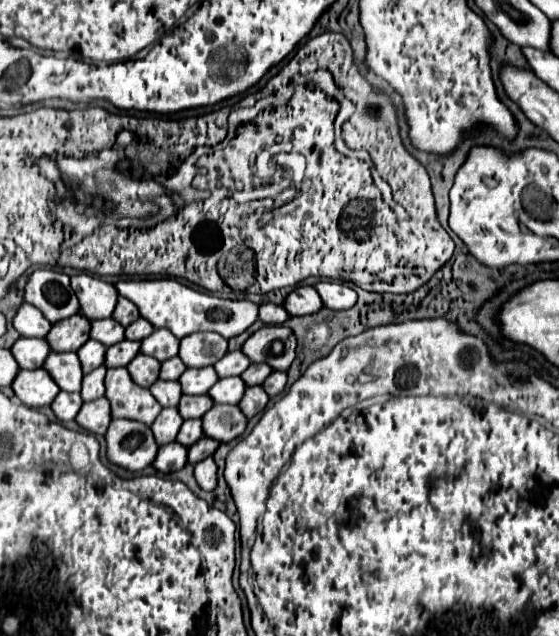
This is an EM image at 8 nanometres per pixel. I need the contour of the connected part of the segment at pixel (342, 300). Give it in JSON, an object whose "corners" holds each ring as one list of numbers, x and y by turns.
{"corners":[[319,281,317,285,313,285,323,301,323,305,327,309,333,309,333,311,341,311,341,309,349,309,355,305,357,301,357,293,343,285,343,283,331,283,331,281]]}

